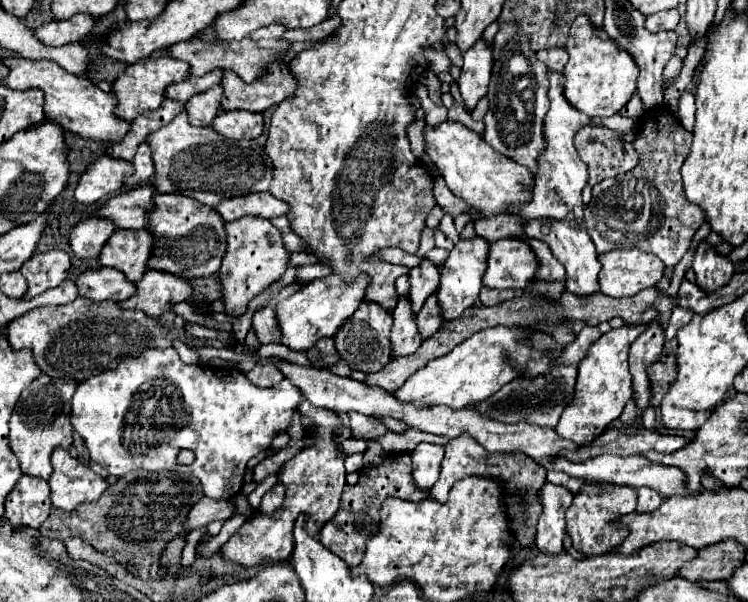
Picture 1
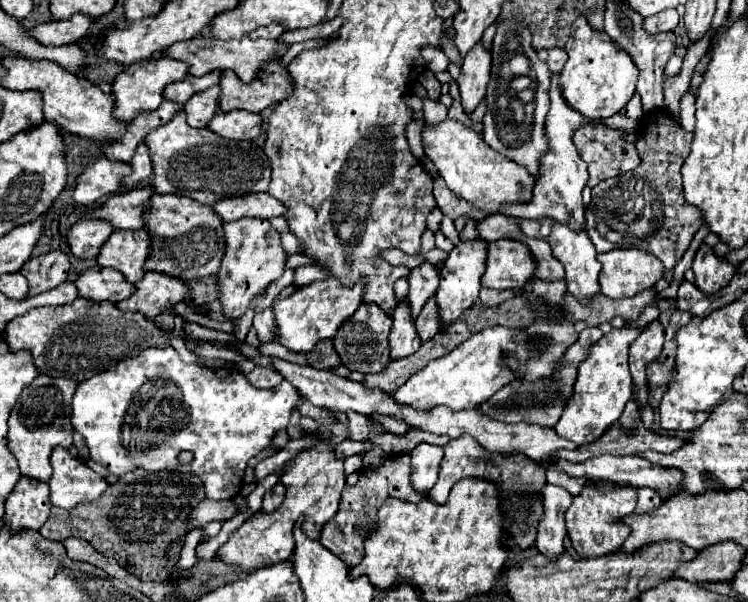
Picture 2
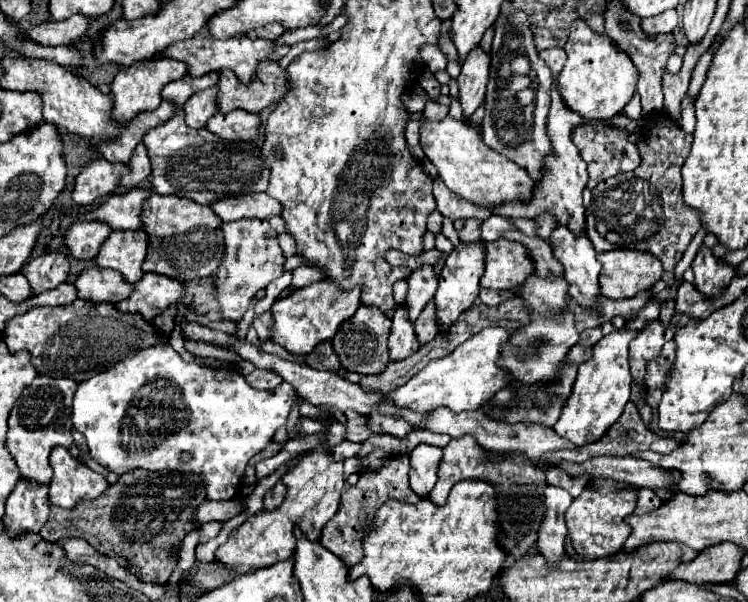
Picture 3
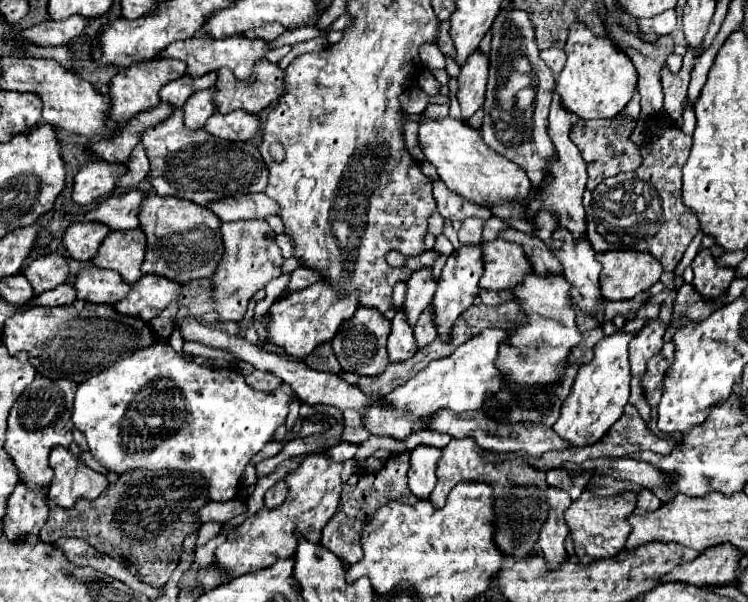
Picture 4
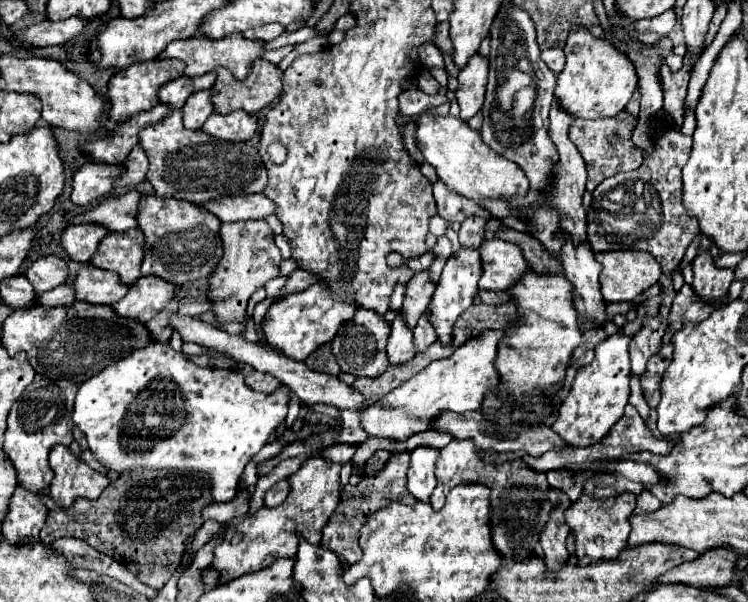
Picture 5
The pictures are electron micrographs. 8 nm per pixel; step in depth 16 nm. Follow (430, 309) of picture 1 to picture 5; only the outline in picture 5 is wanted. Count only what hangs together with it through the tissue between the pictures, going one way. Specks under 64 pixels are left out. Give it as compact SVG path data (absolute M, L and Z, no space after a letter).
M424 314L416 328L414 328L414 340L416 340L416 352L424 352L424 348L432 346L432 342L436 342L436 332L432 328L432 324L428 322L428 316Z

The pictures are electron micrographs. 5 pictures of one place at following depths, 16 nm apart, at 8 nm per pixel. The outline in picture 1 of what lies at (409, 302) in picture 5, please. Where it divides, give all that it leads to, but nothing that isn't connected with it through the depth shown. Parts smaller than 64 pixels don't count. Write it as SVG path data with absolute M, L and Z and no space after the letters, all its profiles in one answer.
M422 260L420 266L410 270L408 300L412 300L412 310L416 314L420 312L424 302L438 290L438 282L440 282L440 272L436 264L432 264L430 260Z

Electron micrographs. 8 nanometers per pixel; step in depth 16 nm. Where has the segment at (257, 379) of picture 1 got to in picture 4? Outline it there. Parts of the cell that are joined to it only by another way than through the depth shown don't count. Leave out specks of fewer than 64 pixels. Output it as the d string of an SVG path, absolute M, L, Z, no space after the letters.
M256 370L250 376L246 376L246 384L260 390L260 392L272 392L280 386L276 376L272 376L270 372L256 372Z

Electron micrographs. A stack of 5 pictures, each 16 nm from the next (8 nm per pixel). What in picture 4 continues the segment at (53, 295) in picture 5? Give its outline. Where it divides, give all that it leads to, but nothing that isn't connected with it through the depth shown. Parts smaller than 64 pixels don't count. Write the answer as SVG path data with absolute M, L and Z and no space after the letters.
M60 284L54 290L48 290L34 298L34 306L68 306L76 300L76 292L70 284Z

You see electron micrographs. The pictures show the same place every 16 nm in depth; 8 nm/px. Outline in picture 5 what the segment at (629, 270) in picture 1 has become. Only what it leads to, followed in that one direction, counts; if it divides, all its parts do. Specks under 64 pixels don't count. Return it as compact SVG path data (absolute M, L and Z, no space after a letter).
M610 250L610 252L598 252L596 260L602 264L600 284L602 284L602 296L606 302L628 302L634 300L638 294L642 294L646 288L654 286L662 274L660 264L650 252L644 250Z

